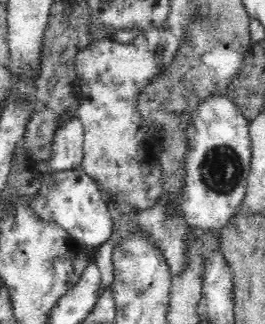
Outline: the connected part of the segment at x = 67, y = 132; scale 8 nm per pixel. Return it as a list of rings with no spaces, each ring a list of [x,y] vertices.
[[[73,117],[58,127],[52,143],[52,157],[48,159],[50,171],[61,172],[75,170],[81,167],[84,150],[83,141],[85,129],[81,119]]]

